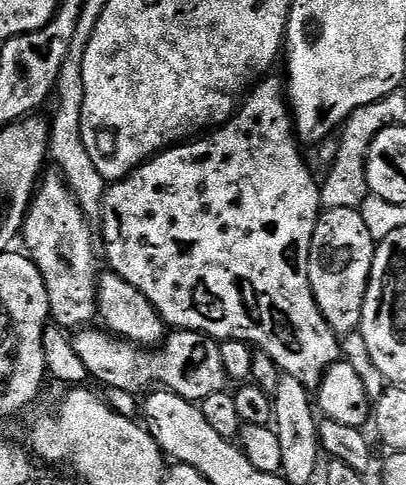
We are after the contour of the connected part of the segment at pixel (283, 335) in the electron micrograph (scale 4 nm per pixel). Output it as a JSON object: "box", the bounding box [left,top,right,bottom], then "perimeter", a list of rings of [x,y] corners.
{"box":[99,77,343,393],"perimeter":[[[266,77],[256,84],[245,96],[237,114],[229,122],[221,124],[204,137],[197,137],[192,141],[157,152],[152,159],[132,171],[125,179],[116,180],[105,192],[99,223],[102,233],[105,234],[105,255],[113,266],[110,267],[112,274],[123,277],[127,285],[135,285],[135,289],[139,289],[139,293],[143,293],[143,297],[151,301],[151,305],[160,313],[161,320],[166,325],[183,331],[197,331],[218,341],[237,340],[248,343],[258,351],[265,351],[281,373],[299,381],[313,393],[320,387],[327,369],[342,358],[343,347],[337,334],[327,325],[313,296],[309,280],[311,241],[315,237],[317,222],[320,221],[323,210],[321,183],[313,176],[312,169],[305,164],[305,159],[301,156],[303,147],[293,125],[291,108],[287,102],[286,84],[273,78]]]}

